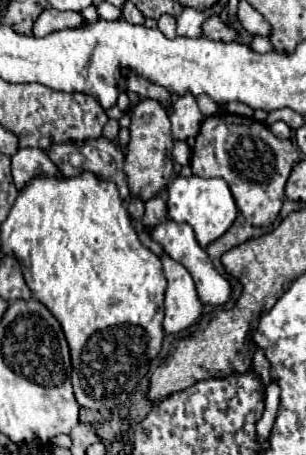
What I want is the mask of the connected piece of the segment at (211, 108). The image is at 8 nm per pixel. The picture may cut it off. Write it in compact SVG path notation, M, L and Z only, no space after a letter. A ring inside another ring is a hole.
M201 95L197 98L198 107L205 116L211 116L218 112L218 105L207 95Z

